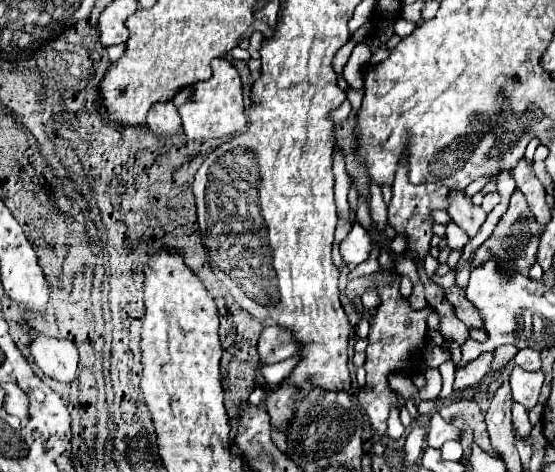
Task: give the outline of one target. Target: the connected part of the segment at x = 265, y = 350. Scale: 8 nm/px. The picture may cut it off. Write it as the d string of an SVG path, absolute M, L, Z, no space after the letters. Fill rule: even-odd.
M268 325L258 339L258 355L262 365L272 365L284 361L296 353L296 345L292 345L292 337L288 333L280 333L278 325Z

